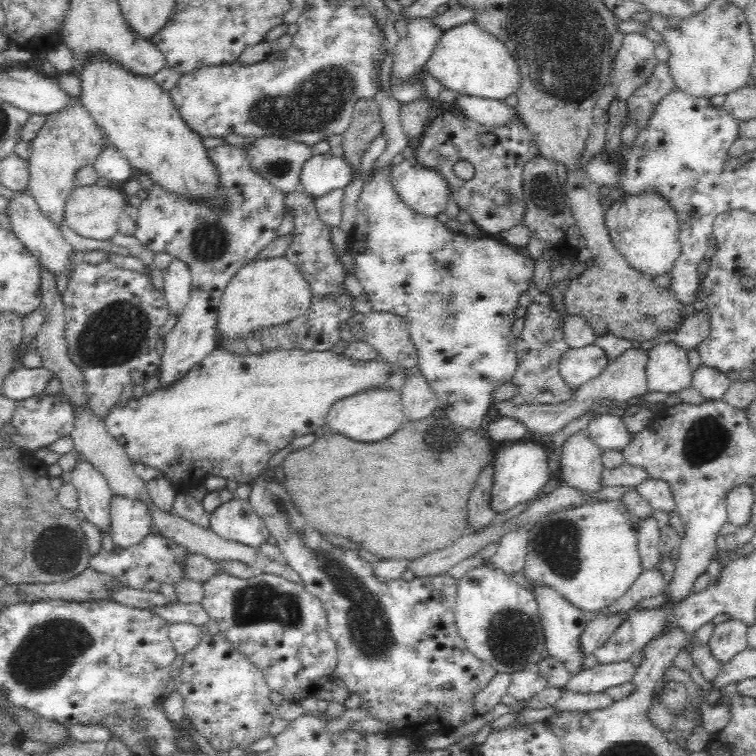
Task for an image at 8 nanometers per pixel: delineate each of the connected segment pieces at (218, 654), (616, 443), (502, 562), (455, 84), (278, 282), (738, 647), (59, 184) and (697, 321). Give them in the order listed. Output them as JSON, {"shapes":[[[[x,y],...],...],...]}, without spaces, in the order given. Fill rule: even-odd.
{"shapes":[[[[206,633],[200,642],[184,655],[182,669],[174,681],[175,689],[184,697],[184,718],[194,724],[214,750],[228,751],[236,746],[246,750],[253,742],[269,736],[269,728],[277,708],[270,697],[271,690],[263,672],[219,633]]],[[[608,412],[593,416],[589,421],[586,434],[602,451],[625,449],[632,436],[622,417]]],[[[521,527],[505,536],[498,542],[498,551],[485,561],[486,565],[502,570],[513,576],[524,568],[529,540],[529,527]]],[[[472,22],[444,31],[425,69],[443,89],[456,90],[466,96],[504,101],[520,88],[520,71],[514,56],[500,40]]],[[[285,256],[254,259],[238,269],[222,295],[216,322],[217,340],[244,338],[256,330],[289,323],[309,311],[312,294],[298,266]]],[[[733,619],[716,625],[709,642],[712,655],[724,664],[734,658],[738,652],[748,649],[748,628],[746,624]]],[[[81,103],[66,105],[47,118],[44,126],[37,132],[37,137],[30,141],[32,154],[29,161],[28,190],[32,193],[40,212],[51,220],[56,227],[64,220],[66,200],[74,185],[75,172],[80,167],[93,165],[107,144],[104,131],[98,127],[92,115]]],[[[707,309],[696,311],[692,315],[685,316],[675,328],[672,341],[674,344],[688,351],[697,346],[709,335],[710,315]]]]}

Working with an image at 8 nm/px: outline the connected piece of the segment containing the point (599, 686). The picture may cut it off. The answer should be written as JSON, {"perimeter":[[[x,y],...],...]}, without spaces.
{"perimeter":[[[629,660],[600,664],[593,668],[585,668],[578,674],[571,675],[564,690],[572,693],[604,693],[607,688],[631,682],[637,666]]]}

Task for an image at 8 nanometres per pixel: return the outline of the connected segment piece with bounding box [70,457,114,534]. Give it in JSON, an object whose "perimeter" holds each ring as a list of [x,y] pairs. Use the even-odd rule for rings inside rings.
{"perimeter":[[[82,457],[71,472],[70,482],[77,489],[79,510],[86,515],[85,520],[99,531],[109,534],[111,532],[109,508],[114,495],[104,475]]]}

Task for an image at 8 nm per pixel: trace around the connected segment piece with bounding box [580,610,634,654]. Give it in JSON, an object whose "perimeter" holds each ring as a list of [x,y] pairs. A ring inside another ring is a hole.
{"perimeter":[[[634,610],[623,613],[610,613],[609,615],[598,614],[595,620],[592,620],[581,635],[582,651],[584,654],[593,653],[599,646],[602,646],[606,640],[620,627],[623,621],[626,621]]]}

